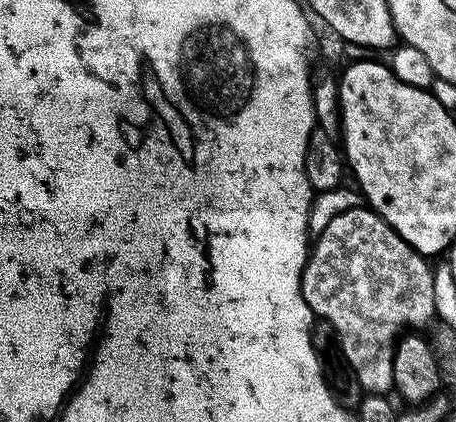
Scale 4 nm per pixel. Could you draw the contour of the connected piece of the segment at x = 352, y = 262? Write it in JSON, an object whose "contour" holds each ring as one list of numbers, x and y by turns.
{"contour":[[360,204,352,210,343,210,340,214,335,214,323,226,323,231,319,234,319,239,314,239,313,245,310,247,307,263,303,269,303,279,301,280,301,292,305,296,305,304,309,304,312,315,316,319,324,318,326,325,334,330,339,339,339,348,347,363,353,368,353,372,357,376,357,380,363,385,367,394,386,395,388,391,395,385,393,380,393,356,395,355,395,343,397,339,408,328,423,328,427,321,435,314,435,274,431,271,431,266,426,257,418,254,412,246,405,240,401,240,399,233,392,228,387,221,374,210,366,205]]}

